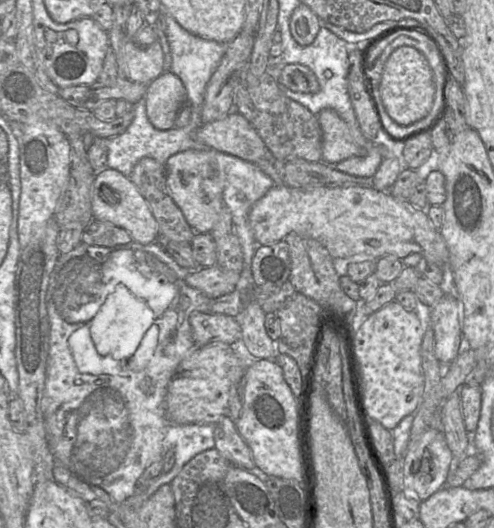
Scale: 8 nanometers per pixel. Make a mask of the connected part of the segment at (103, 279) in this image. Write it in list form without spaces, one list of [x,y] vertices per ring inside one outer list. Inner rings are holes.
[[[132,240],[114,247],[91,246],[81,242],[70,252],[59,256],[51,273],[46,295],[50,326],[49,354],[41,402],[48,446],[56,461],[61,462],[84,482],[106,491],[117,503],[123,502],[136,492],[136,483],[144,470],[153,462],[162,460],[169,450],[173,450],[175,454],[175,462],[170,470],[170,473],[174,473],[181,469],[185,461],[189,461],[202,450],[215,447],[213,432],[216,424],[173,424],[166,418],[164,405],[171,378],[177,372],[181,361],[196,347],[192,338],[190,315],[194,311],[211,313],[211,300],[216,299],[209,298],[185,282],[187,275],[197,270],[181,267],[156,241],[142,245]],[[118,285],[127,287],[157,316],[154,324],[159,327],[156,349],[146,367],[140,371],[100,375],[81,373],[74,362],[69,337],[77,329],[87,326],[85,324],[93,319],[106,297]]]

